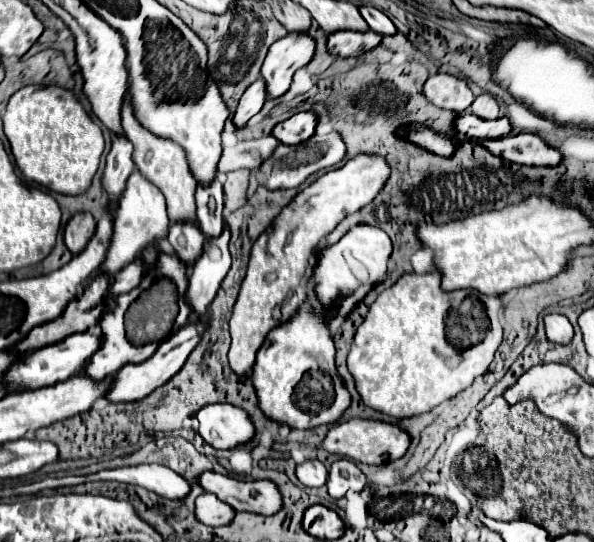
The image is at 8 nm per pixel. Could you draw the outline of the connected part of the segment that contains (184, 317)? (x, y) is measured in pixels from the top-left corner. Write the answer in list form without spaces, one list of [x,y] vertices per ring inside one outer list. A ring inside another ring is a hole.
[[[180,295],[180,299],[182,299],[182,307],[180,307],[180,313],[174,321],[174,331],[178,331],[178,327],[184,327],[190,321],[190,315],[192,315],[192,307],[186,303],[186,297]]]

